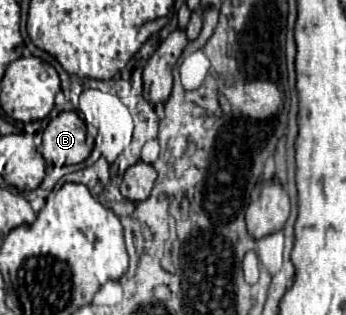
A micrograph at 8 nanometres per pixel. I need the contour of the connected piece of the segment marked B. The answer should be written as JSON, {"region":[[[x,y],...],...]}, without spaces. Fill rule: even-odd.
{"region":[[[64,111],[48,123],[40,153],[56,167],[82,163],[90,155],[90,147],[86,145],[86,125],[78,113]]]}

